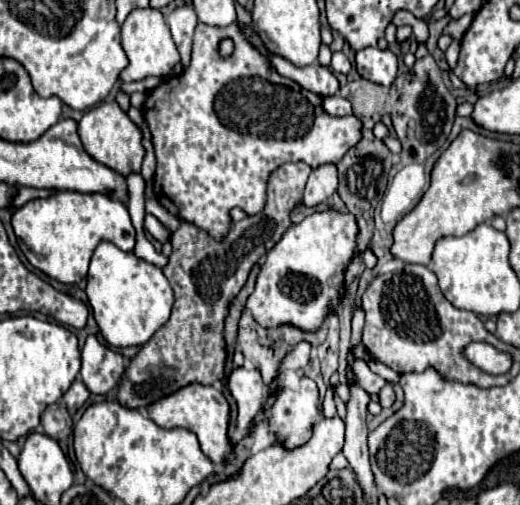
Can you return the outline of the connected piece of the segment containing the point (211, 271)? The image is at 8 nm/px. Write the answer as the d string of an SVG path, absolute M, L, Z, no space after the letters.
M287 162L271 172L267 184L265 210L233 222L223 240L215 240L209 232L181 220L179 228L171 234L173 254L163 268L175 292L175 304L169 322L135 354L127 364L121 384L117 388L117 402L125 408L145 408L193 382L203 386L215 384L225 378L227 344L223 338L225 318L231 300L243 288L251 266L273 248L285 230L291 226L289 214L301 202L305 182L311 168L305 162Z

